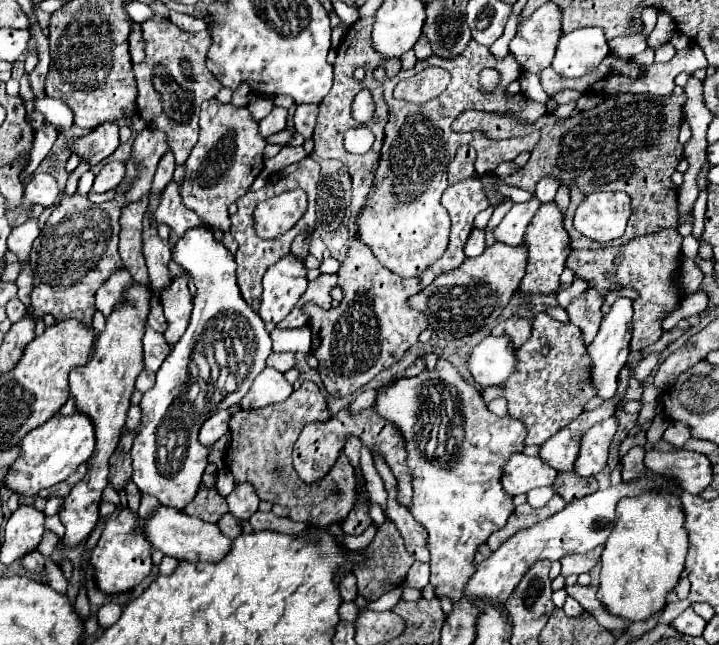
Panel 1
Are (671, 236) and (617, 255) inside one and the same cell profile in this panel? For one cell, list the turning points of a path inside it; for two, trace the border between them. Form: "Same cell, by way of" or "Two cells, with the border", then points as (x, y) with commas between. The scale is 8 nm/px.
Same cell, by way of (645, 244)

